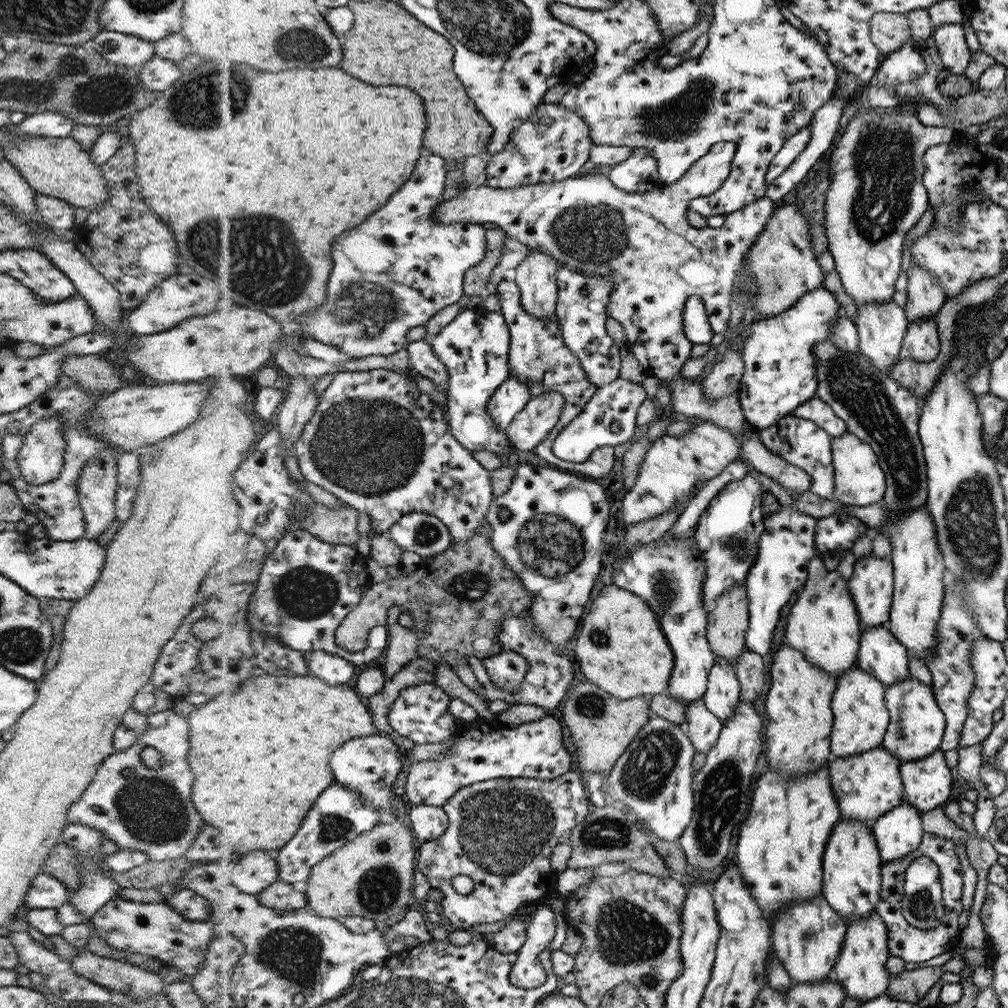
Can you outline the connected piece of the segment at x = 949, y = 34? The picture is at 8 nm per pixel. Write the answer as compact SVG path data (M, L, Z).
M944 23L931 33L945 69L964 74L970 62L971 51L966 44L966 32L961 23Z

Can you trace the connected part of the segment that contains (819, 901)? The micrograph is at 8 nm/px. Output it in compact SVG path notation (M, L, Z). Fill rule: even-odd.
M824 895L792 903L775 914L772 923L773 952L796 983L816 984L834 977L833 968L843 948L847 922Z

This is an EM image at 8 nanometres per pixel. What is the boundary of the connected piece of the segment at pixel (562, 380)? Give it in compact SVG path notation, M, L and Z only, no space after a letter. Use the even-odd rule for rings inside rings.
M504 279L498 283L497 296L501 302L501 310L510 326L511 348L510 348L510 369L511 376L515 376L524 387L528 388L532 398L546 392L558 392L564 397L565 403L559 422L555 424L554 430L534 449L542 460L546 460L549 466L560 470L578 470L578 474L586 474L586 478L597 478L606 476L614 466L614 447L605 446L597 448L584 462L574 463L567 460L560 460L554 453L555 439L563 432L568 424L583 412L588 401L592 399L596 391L596 385L587 379L579 357L566 345L563 335L559 329L557 314L547 318L534 318L522 305L522 290L513 282Z

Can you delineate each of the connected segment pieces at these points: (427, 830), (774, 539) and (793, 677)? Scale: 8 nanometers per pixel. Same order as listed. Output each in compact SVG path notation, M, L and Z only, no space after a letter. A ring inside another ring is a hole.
M414 805L410 818L415 834L422 842L439 839L450 828L451 818L445 807L432 805Z
M783 506L763 519L764 530L758 542L758 556L745 580L748 596L750 627L747 630L747 649L760 656L770 654L774 630L780 620L780 610L790 602L796 588L808 578L806 566L817 555L816 528L818 519L796 507Z
M784 643L778 652L774 652L774 662L770 666L772 684L764 700L766 714L771 720L766 728L765 752L770 760L770 769L780 771L783 775L797 777L819 769L826 763L830 764L830 730L833 728L833 710L830 710L830 698L836 690L836 678L816 668L806 660L802 652L792 645Z

